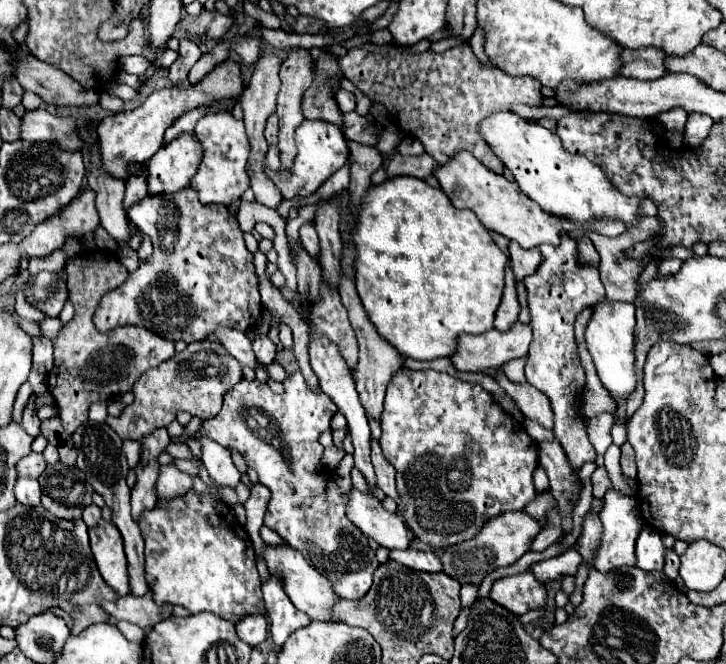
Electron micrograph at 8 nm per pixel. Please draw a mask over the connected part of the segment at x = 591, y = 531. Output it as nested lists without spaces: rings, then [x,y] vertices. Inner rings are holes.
[[[586,514],[584,524],[582,524],[582,536],[576,542],[576,550],[582,554],[584,562],[586,560],[594,562],[594,554],[596,554],[596,548],[600,542],[600,532],[602,532],[602,526],[598,522],[598,516]]]

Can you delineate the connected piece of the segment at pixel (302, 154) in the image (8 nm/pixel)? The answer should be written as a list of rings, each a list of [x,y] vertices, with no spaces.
[[[304,120],[296,128],[296,146],[298,146],[298,156],[296,156],[292,172],[288,172],[288,170],[280,170],[280,172],[268,170],[268,176],[272,178],[272,182],[278,186],[278,190],[282,192],[282,196],[286,200],[294,198],[294,196],[310,196],[310,194],[314,194],[348,160],[346,138],[344,138],[342,130],[336,124],[330,124],[330,122]]]

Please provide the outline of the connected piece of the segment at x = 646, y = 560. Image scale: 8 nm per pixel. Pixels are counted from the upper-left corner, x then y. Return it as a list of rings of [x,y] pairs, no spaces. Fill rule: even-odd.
[[[646,524],[642,526],[636,538],[636,558],[638,558],[636,566],[646,572],[658,572],[664,568],[662,536]]]

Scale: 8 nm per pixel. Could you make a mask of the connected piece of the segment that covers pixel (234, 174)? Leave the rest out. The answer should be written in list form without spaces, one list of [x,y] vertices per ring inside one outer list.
[[[230,112],[208,114],[198,120],[196,136],[204,148],[198,172],[194,174],[190,186],[196,190],[202,204],[224,204],[230,206],[238,202],[240,196],[250,188],[250,178],[246,174],[248,160],[248,138],[244,130],[244,122],[236,120]]]

